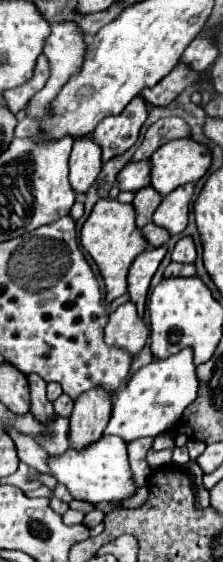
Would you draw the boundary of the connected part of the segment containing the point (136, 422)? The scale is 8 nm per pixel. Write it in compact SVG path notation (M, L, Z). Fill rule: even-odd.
M182 349L164 361L152 361L136 371L126 387L116 393L116 399L112 401L110 423L104 435L118 435L126 443L140 437L156 437L168 431L180 419L182 411L196 399L196 393L198 379L190 349Z

